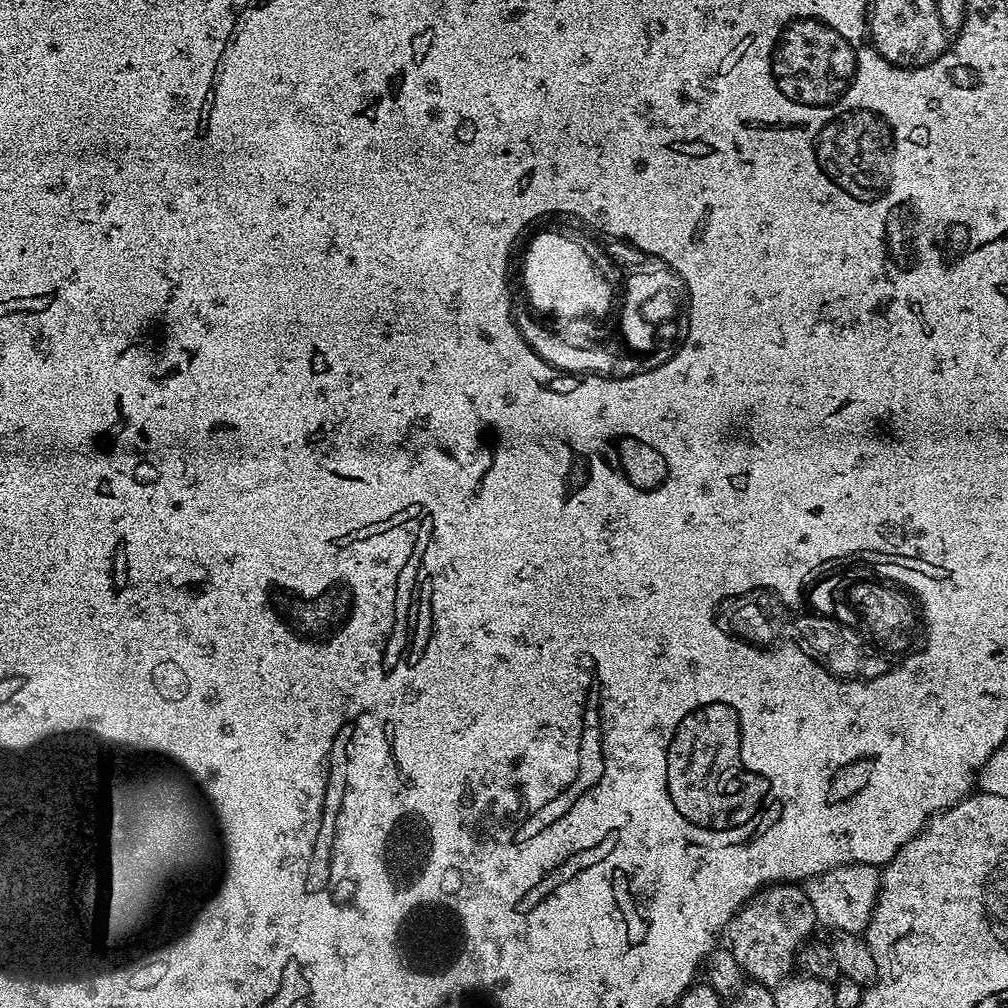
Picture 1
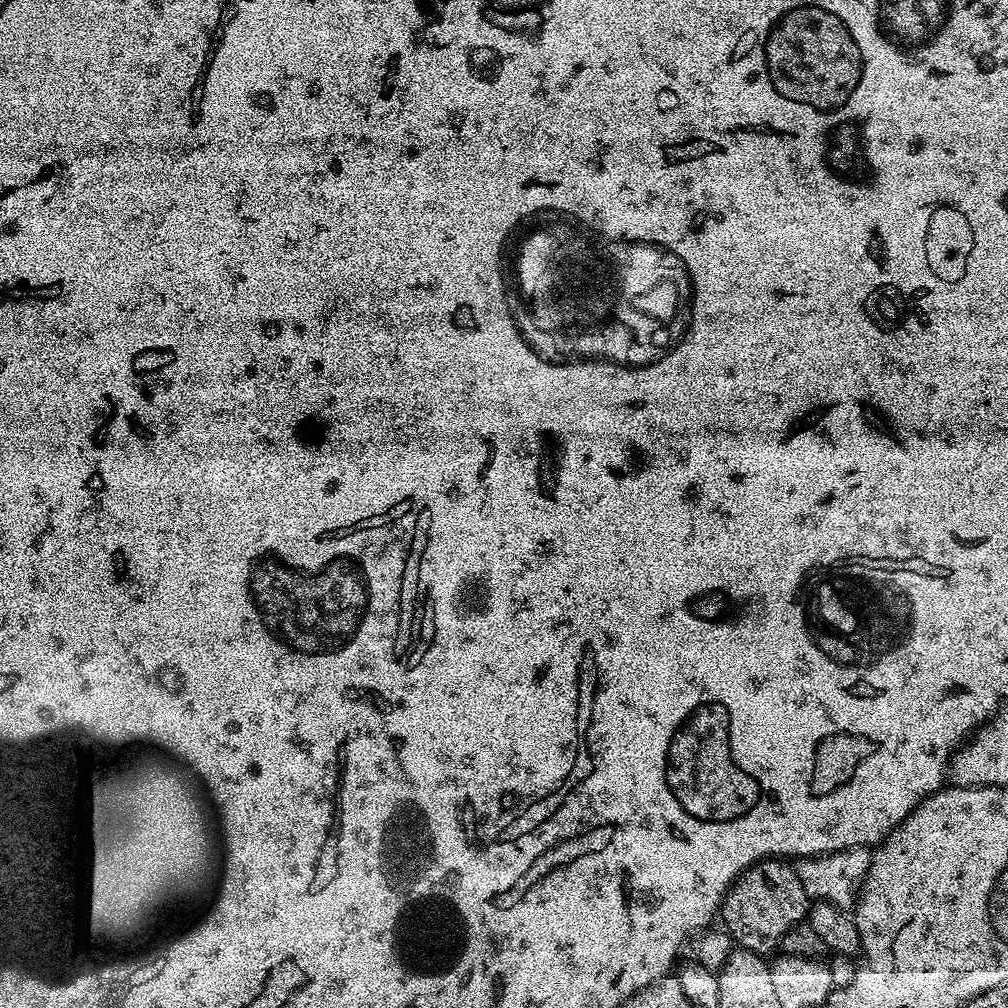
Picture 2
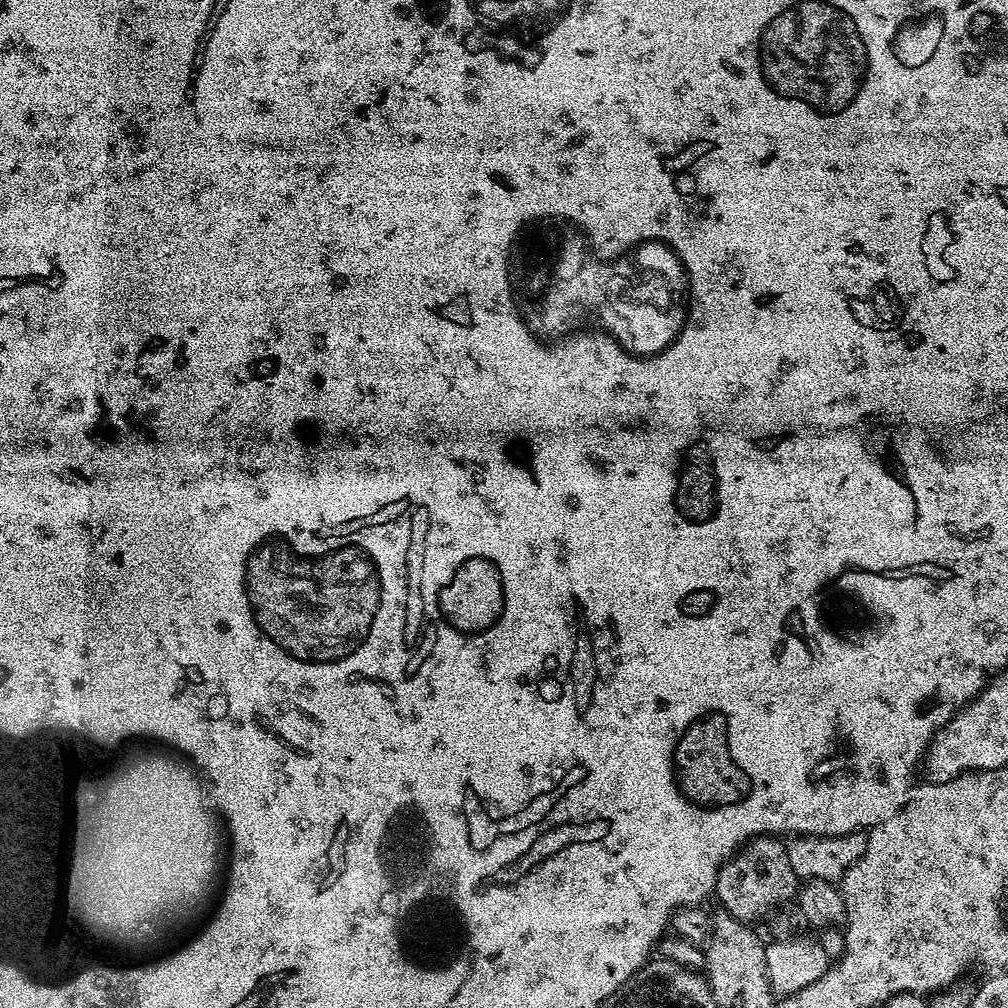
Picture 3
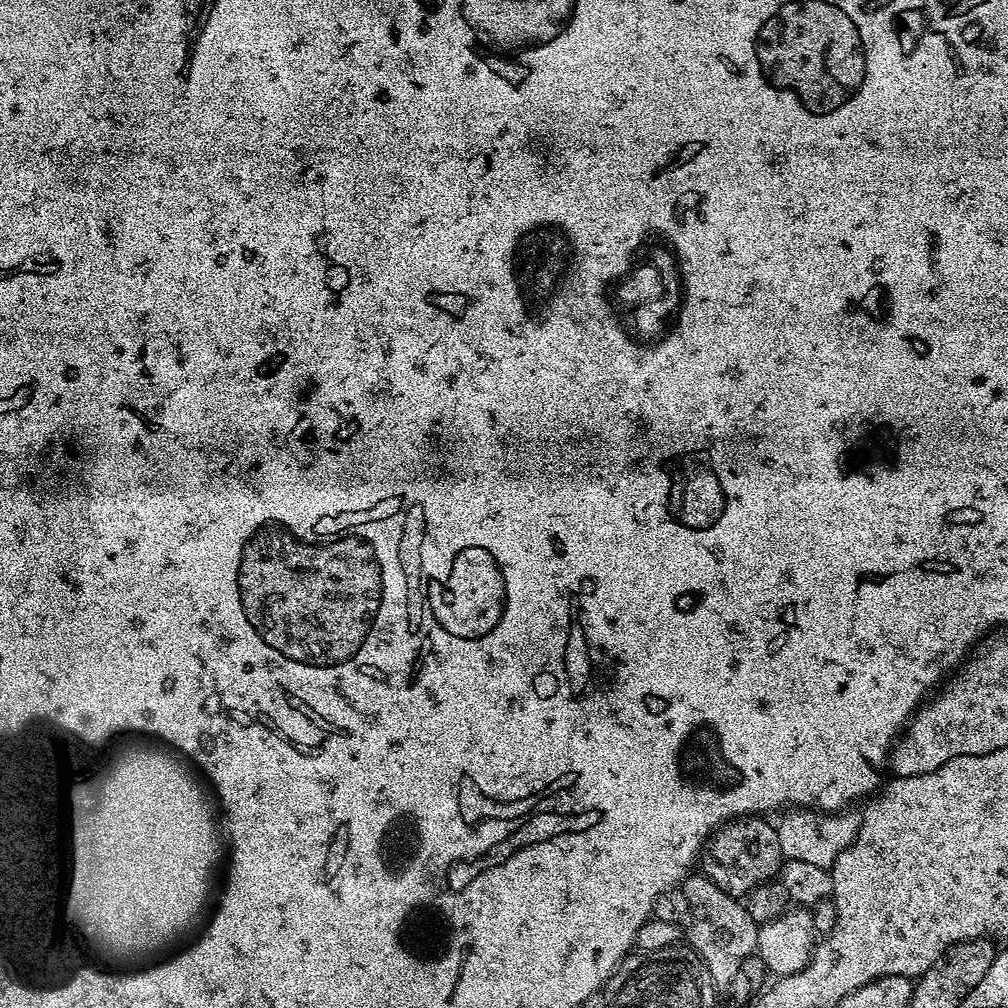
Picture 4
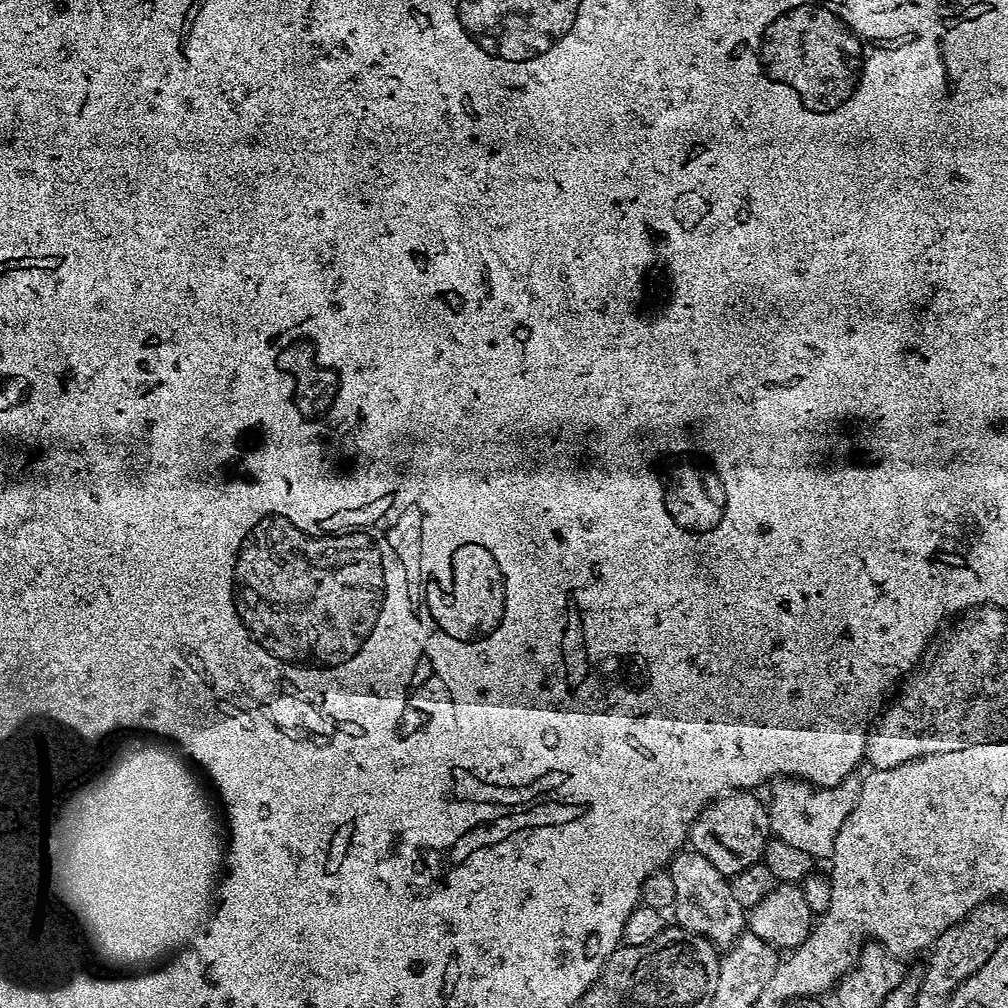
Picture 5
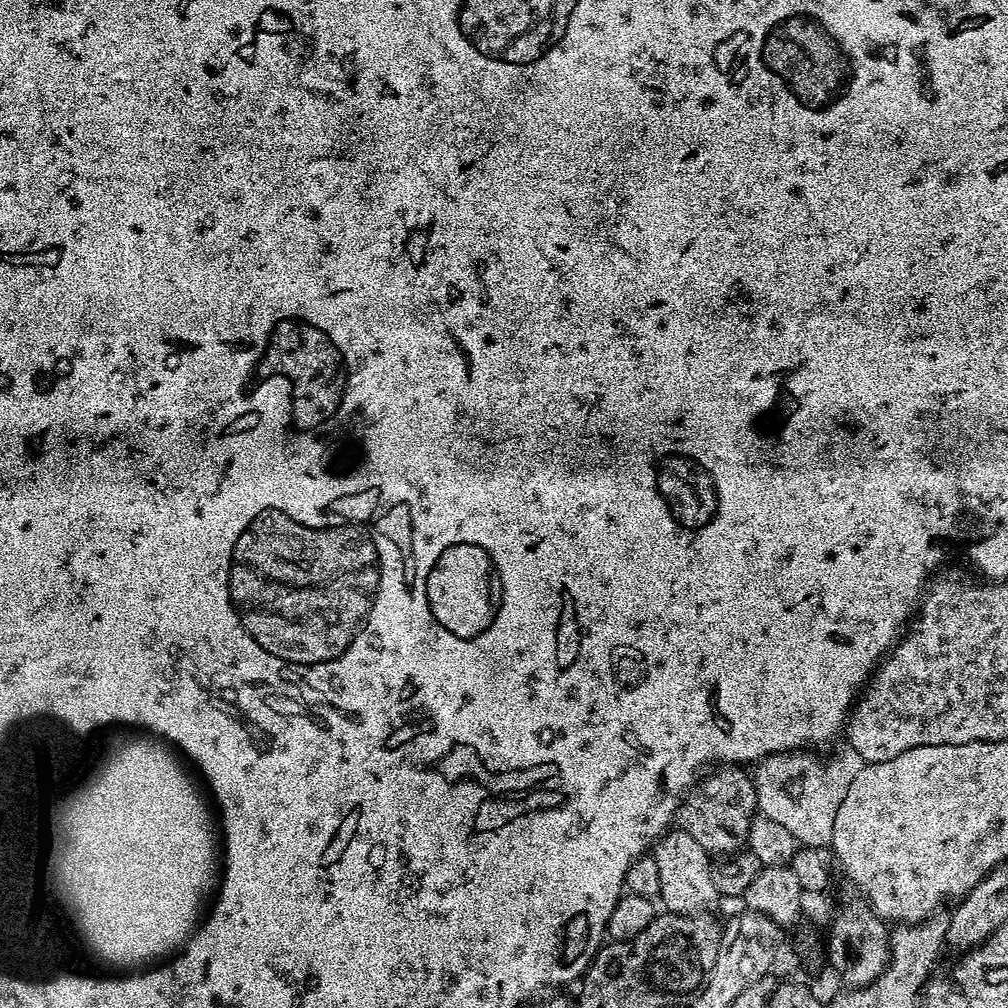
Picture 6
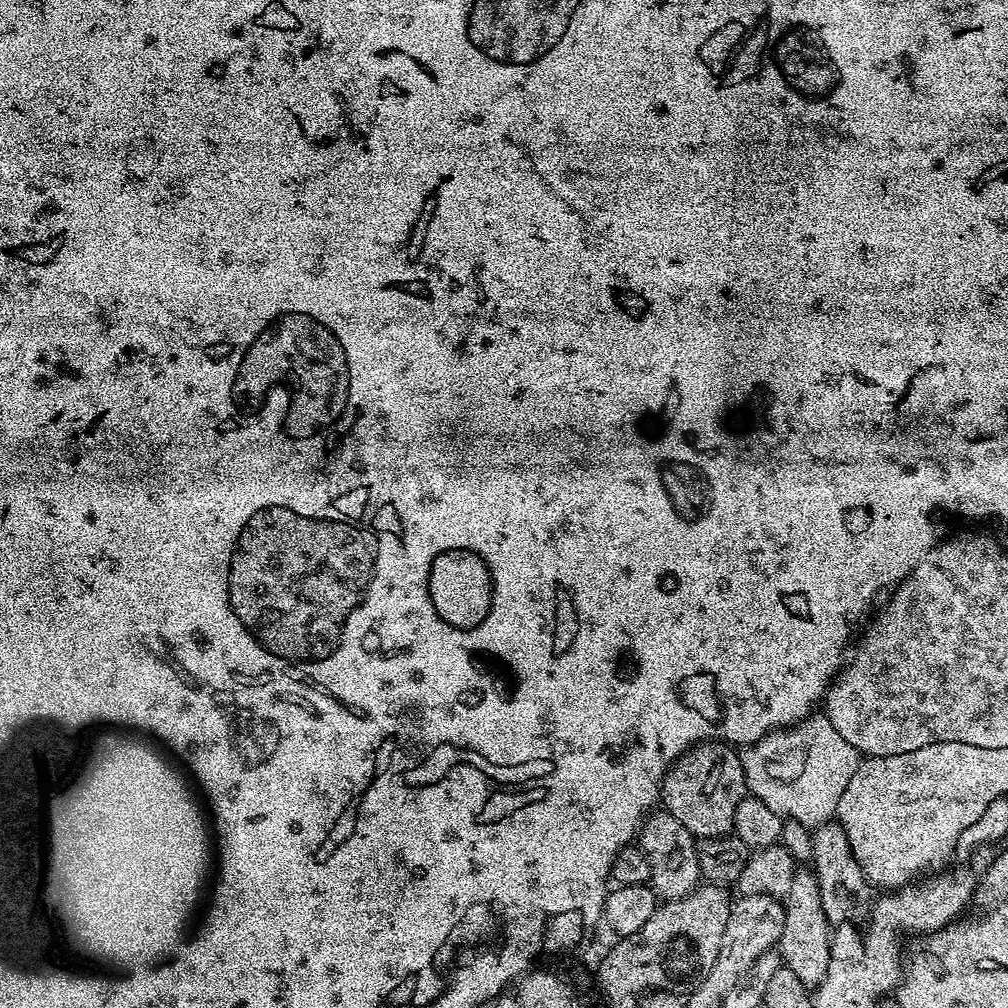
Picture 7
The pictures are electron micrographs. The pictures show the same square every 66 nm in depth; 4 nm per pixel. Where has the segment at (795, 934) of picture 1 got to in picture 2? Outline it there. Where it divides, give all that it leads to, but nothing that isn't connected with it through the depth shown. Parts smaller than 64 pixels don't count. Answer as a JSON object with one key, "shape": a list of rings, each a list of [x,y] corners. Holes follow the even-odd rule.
{"shape":[[[769,858],[759,860],[736,879],[724,895],[718,916],[721,921],[724,919],[723,927],[727,935],[735,943],[737,940],[740,943],[737,945],[743,951],[769,954],[768,952],[777,951],[775,948],[779,946],[780,939],[795,924],[805,923],[809,911],[810,897],[806,894],[795,867],[787,859]]]}

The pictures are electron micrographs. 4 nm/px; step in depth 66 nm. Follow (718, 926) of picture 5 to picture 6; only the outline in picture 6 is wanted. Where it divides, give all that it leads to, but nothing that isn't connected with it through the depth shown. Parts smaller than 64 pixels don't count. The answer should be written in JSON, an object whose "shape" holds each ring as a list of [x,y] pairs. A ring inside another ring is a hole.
{"shape":[[[672,830],[660,837],[654,845],[654,855],[658,862],[658,878],[660,882],[659,903],[665,904],[669,913],[678,916],[695,916],[707,913],[715,906],[721,894],[715,888],[712,871],[713,857],[708,855],[690,834],[683,830]]]}

